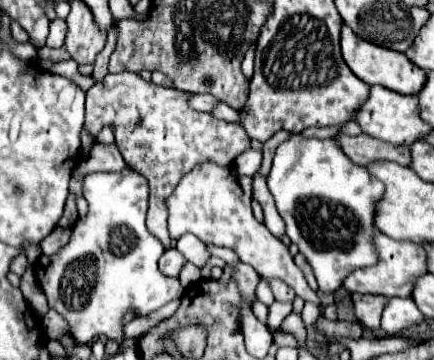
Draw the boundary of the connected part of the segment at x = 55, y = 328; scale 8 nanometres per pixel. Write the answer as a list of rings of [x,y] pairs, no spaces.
[[[49,309],[49,313],[43,317],[43,323],[45,323],[45,331],[47,331],[47,337],[49,339],[61,339],[63,335],[69,335],[69,325],[65,319],[59,317],[59,313],[55,313],[53,309]]]

